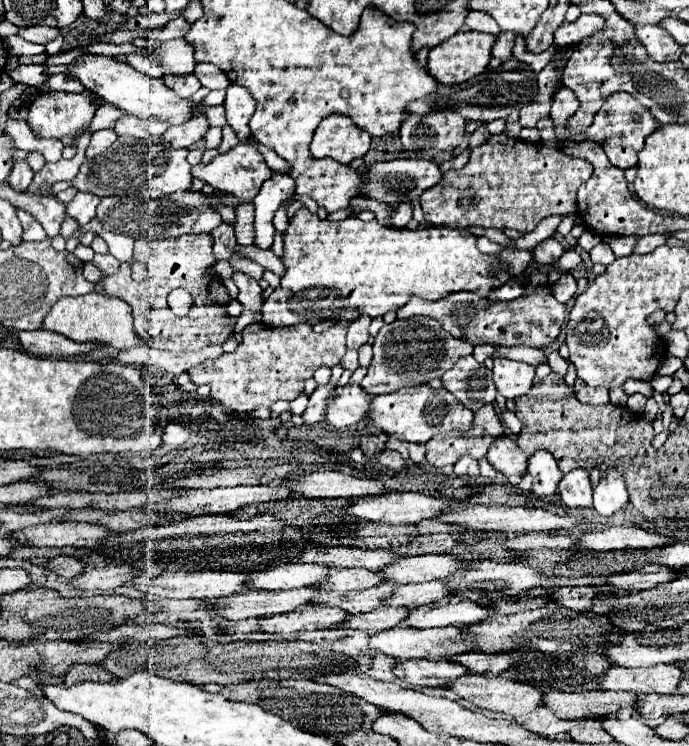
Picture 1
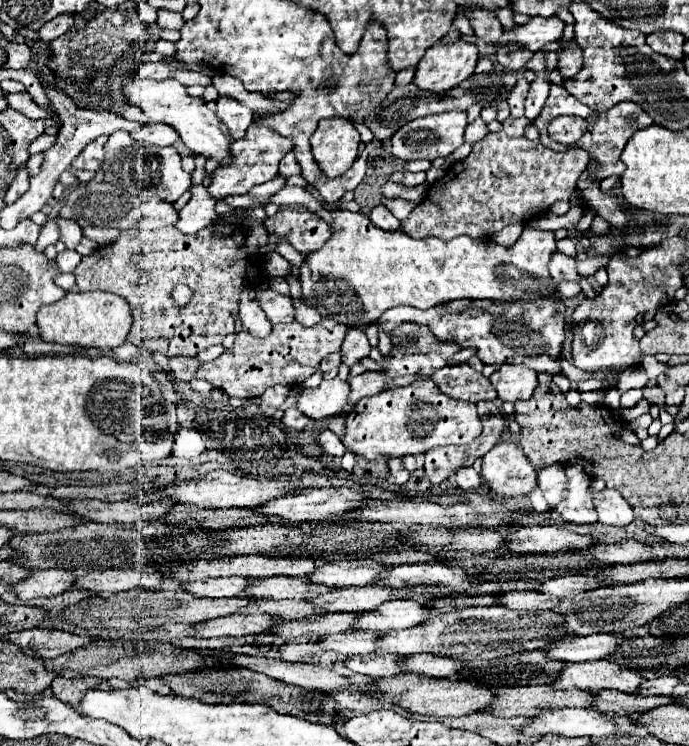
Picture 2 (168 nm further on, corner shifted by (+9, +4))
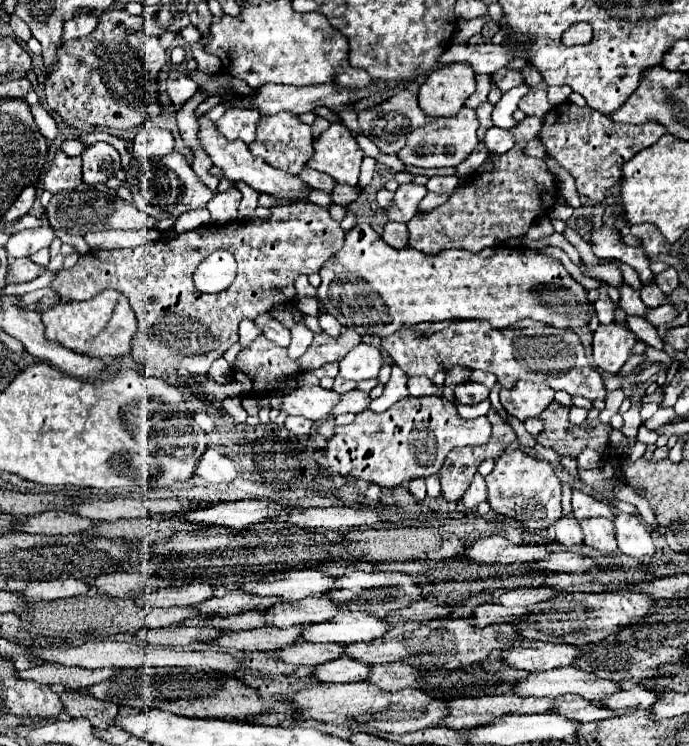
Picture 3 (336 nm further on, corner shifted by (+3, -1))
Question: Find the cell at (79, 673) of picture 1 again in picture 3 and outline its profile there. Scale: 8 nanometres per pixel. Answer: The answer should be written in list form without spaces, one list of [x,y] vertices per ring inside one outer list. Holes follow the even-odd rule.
[[[61,692],[59,696],[71,718],[87,718],[97,730],[109,728],[119,710],[119,706],[111,702],[95,700],[93,696],[83,696],[79,692]]]

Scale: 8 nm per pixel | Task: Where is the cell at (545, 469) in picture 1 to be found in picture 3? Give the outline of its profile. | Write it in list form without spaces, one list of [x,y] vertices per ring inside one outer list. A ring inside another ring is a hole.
[[[573,490],[573,512],[575,512],[577,520],[585,520],[585,518],[613,520],[615,518],[613,510],[605,502],[599,502],[597,498],[593,498],[581,490]]]

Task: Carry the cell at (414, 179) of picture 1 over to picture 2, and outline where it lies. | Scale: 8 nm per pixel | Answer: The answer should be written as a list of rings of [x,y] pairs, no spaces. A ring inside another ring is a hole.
[[[401,169],[401,171],[393,171],[389,179],[411,187],[411,185],[419,185],[419,183],[423,183],[423,181],[425,181],[425,173],[411,173],[411,171],[407,171],[407,169]]]

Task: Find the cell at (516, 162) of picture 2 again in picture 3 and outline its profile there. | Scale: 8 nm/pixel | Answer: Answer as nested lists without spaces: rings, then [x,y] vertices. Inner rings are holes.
[[[527,116],[517,124],[517,128],[511,130],[517,138],[513,148],[507,154],[489,154],[491,158],[495,158],[495,170],[473,176],[473,180],[457,190],[449,198],[449,202],[431,210],[427,216],[421,218],[417,214],[407,224],[409,246],[425,254],[439,254],[449,248],[481,252],[483,248],[499,246],[509,238],[525,236],[531,224],[535,224],[539,216],[545,216],[549,212],[557,194],[555,176],[549,172],[547,164],[541,158],[523,156],[523,146],[529,140],[537,138],[541,124],[541,118]]]

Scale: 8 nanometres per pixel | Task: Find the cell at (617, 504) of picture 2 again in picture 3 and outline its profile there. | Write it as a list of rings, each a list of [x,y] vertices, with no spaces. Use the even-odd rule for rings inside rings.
[[[621,512],[619,516],[615,516],[615,530],[623,554],[633,558],[645,558],[645,556],[653,558],[657,554],[651,530],[645,526],[645,522],[639,516]]]

